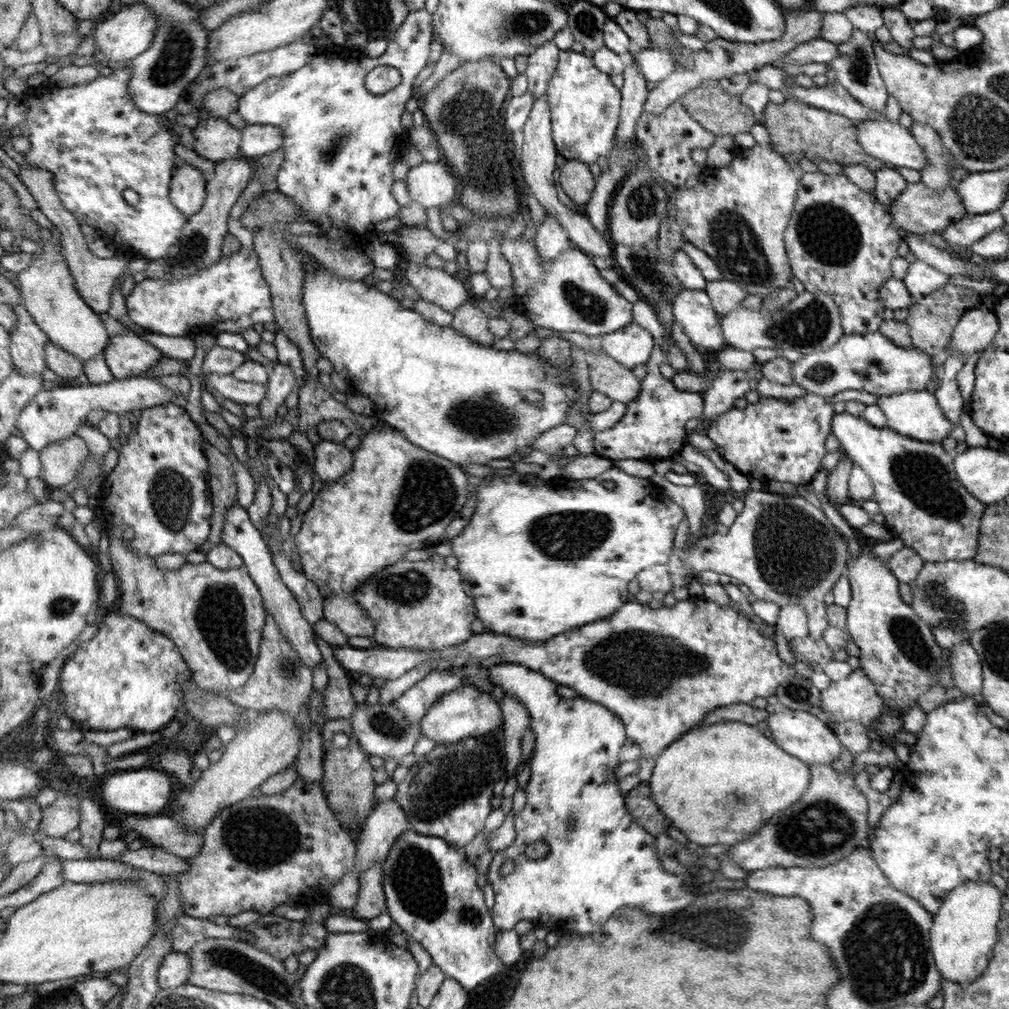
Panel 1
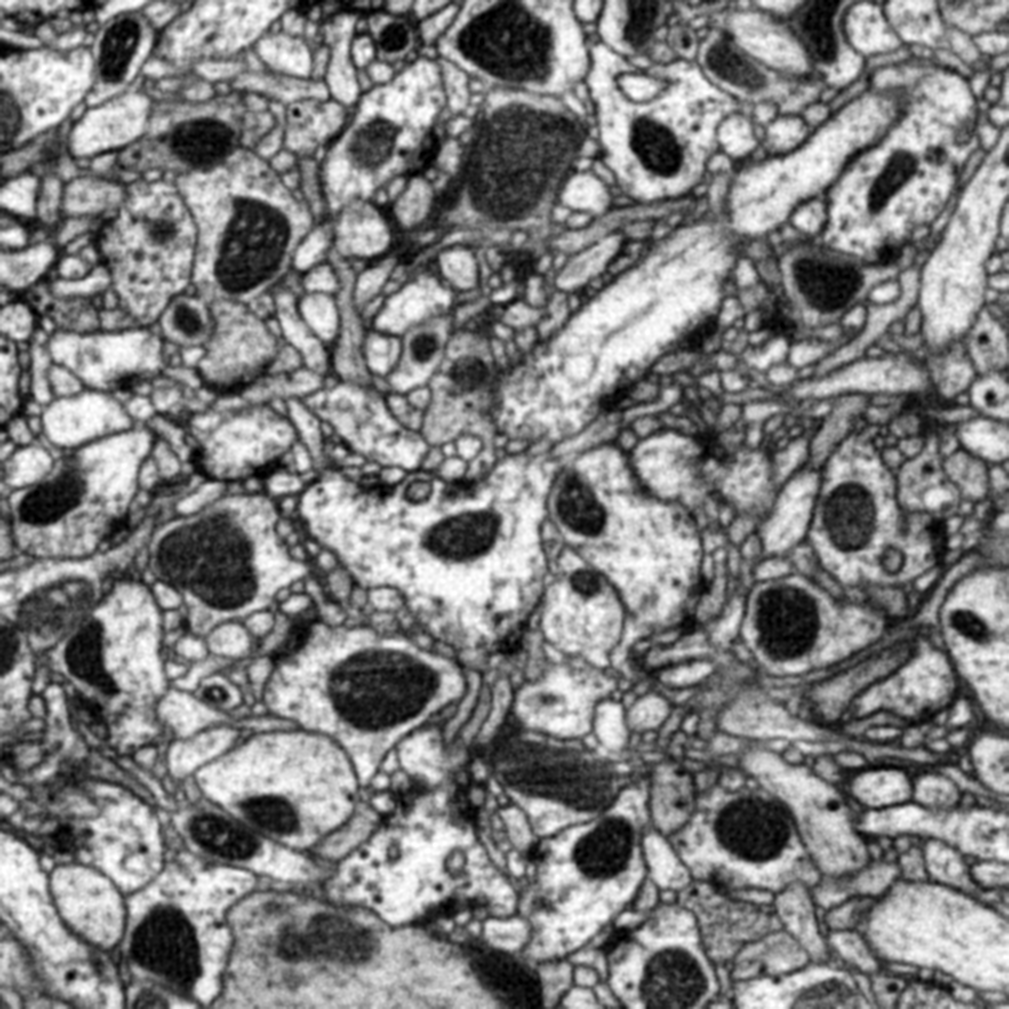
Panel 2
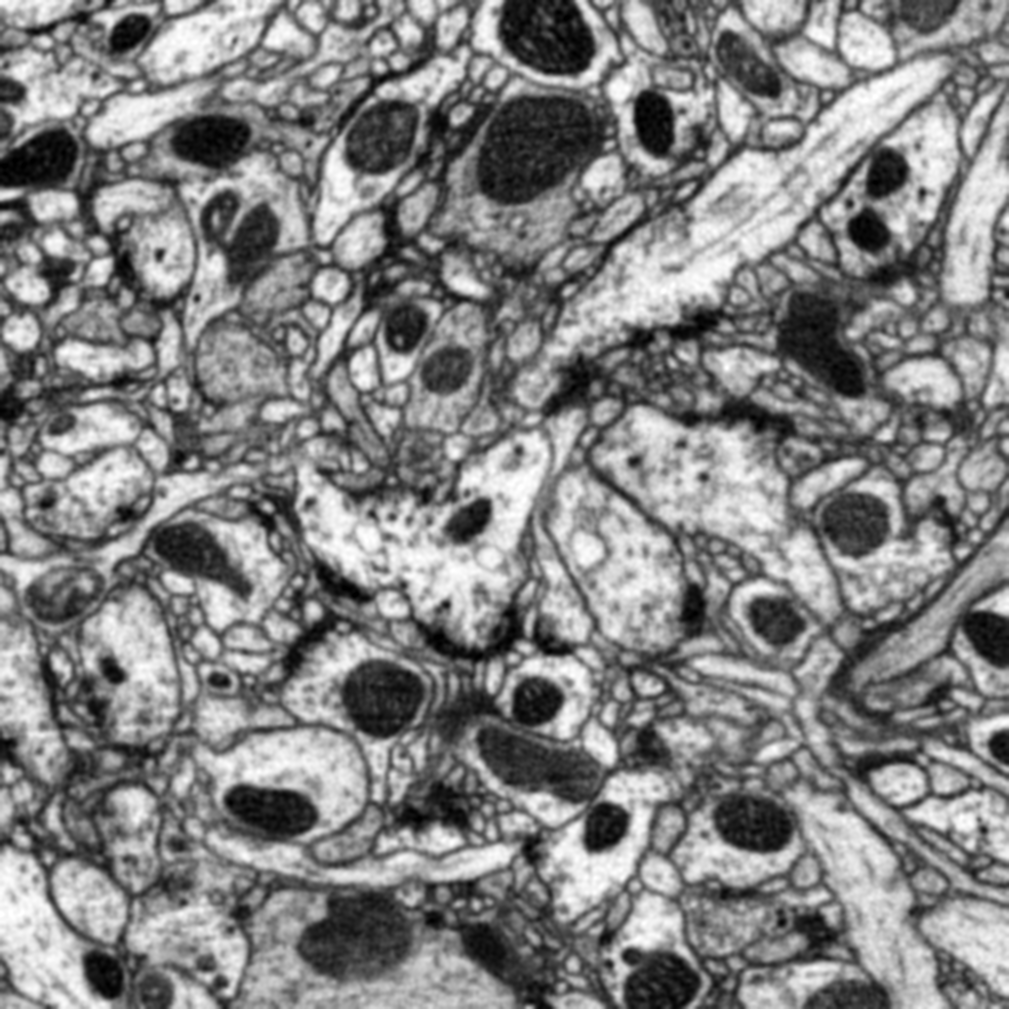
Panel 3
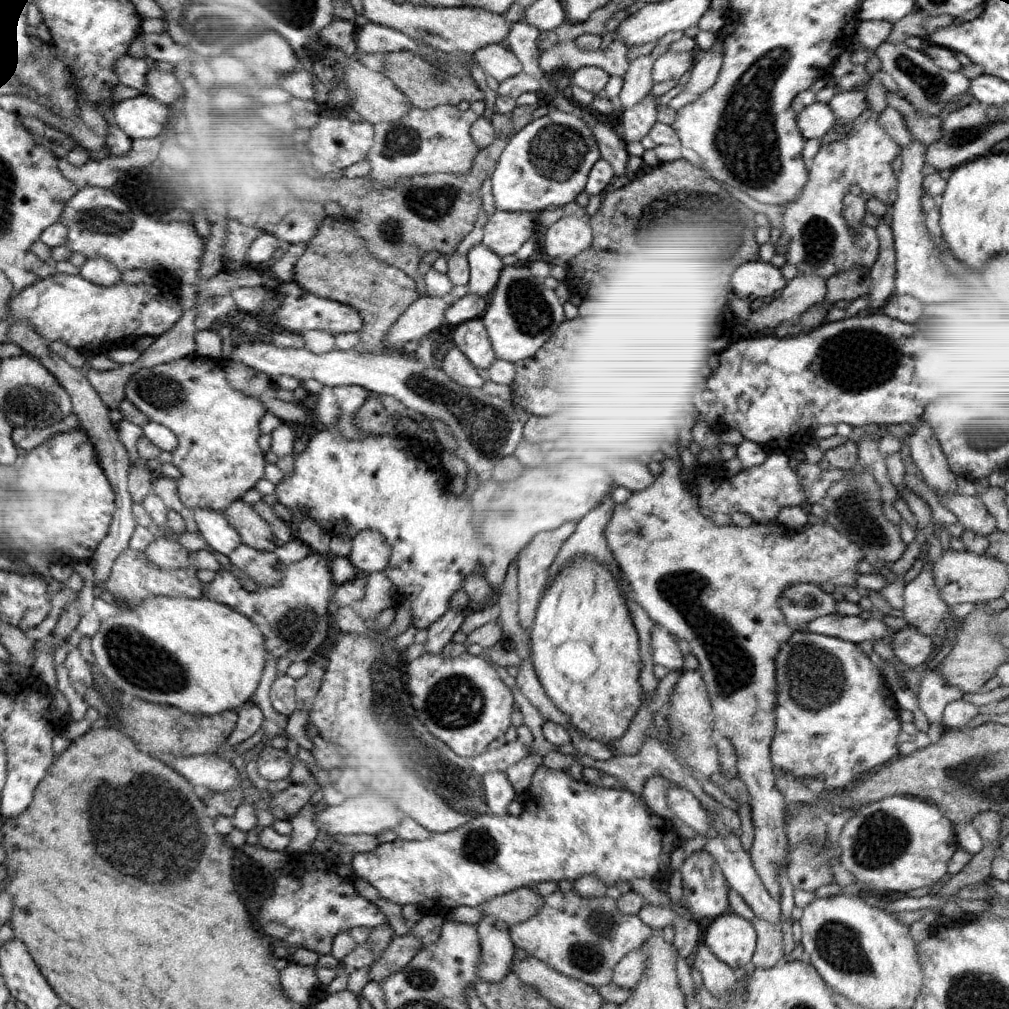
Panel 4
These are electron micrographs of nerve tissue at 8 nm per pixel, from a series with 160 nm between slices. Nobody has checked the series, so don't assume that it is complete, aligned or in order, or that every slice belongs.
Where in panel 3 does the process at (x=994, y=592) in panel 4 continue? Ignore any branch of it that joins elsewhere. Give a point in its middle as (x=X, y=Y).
(x=929, y=381)

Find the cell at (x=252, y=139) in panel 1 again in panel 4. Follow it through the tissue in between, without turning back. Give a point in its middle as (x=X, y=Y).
(x=921, y=274)

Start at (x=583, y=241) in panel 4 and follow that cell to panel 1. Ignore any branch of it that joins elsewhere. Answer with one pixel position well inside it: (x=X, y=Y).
(x=577, y=181)

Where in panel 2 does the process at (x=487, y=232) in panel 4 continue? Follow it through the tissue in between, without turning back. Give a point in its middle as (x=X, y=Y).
(x=363, y=232)

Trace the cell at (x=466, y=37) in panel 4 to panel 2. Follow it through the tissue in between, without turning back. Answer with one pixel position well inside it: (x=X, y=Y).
(x=126, y=118)

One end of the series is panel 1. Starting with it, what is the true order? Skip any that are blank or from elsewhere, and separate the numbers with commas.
1, 2, 3, 4

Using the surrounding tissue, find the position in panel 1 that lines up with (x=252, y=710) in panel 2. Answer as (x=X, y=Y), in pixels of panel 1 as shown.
(x=767, y=699)

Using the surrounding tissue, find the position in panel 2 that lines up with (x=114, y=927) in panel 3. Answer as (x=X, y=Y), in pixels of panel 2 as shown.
(x=108, y=915)

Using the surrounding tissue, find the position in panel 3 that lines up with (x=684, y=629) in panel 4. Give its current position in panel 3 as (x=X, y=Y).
(x=716, y=534)

